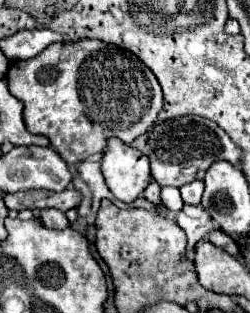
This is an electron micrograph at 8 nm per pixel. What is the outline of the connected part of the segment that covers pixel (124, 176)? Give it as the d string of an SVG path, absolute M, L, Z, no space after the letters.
M109 139L107 151L103 153L103 175L119 201L133 203L151 181L149 159L123 141Z

